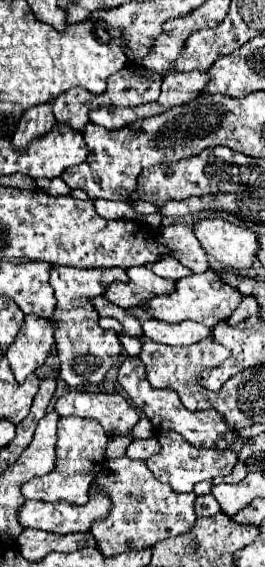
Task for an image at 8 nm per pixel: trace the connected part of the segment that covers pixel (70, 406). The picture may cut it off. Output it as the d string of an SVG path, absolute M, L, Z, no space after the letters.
M72 390L58 398L54 412L58 416L82 416L98 420L110 438L126 436L140 420L132 404L120 394L90 394Z

